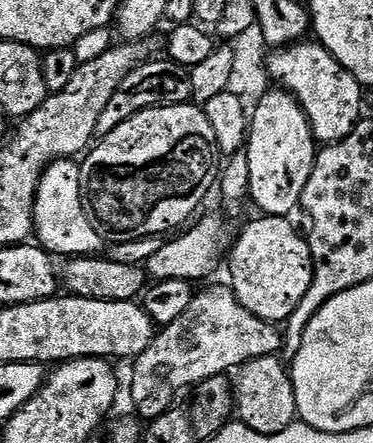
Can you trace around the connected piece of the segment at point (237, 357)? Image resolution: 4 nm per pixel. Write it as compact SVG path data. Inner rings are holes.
M228 284L212 285L205 287L210 289L205 289L202 293L200 290L194 296L191 307L187 307L187 311L183 311L183 315L175 319L175 323L164 326L154 336L147 351L143 351L132 362L133 405L137 408L138 418L145 417L144 420L150 422L157 417L162 417L164 413L170 412L172 405L169 404L172 403L176 393L181 393L184 389L192 390L194 387L200 387L204 381L209 381L212 377L221 377L228 369L236 371L248 361L260 357L272 357L282 352L283 333L274 322L264 321L251 315L251 311L247 311L239 303L239 299Z

